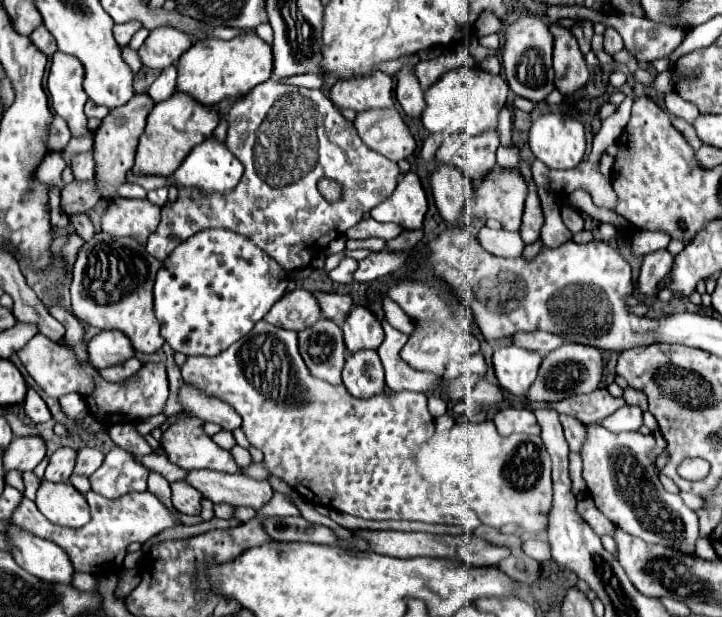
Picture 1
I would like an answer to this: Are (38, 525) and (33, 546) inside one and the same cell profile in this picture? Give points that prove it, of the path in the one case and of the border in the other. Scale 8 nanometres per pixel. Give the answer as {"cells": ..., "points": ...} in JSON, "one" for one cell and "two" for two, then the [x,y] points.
{"cells":"two","points":[[9,522],[21,531],[31,532],[31,535],[39,536],[49,540],[51,543],[57,544],[62,550],[66,551],[75,571]]}

